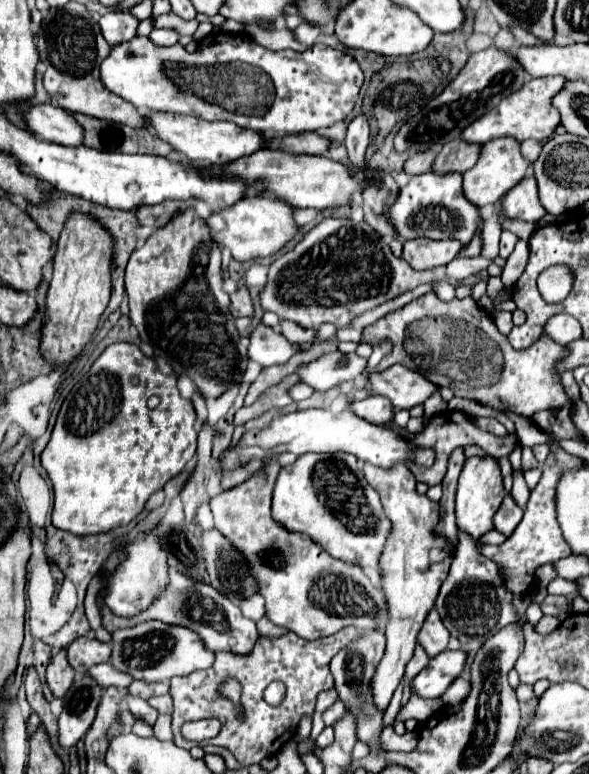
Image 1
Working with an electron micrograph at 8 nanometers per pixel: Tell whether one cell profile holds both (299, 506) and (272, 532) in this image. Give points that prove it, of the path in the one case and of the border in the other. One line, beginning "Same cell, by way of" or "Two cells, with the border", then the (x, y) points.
Two cells, with the border (281, 467), (273, 490), (271, 502), (272, 517), (278, 523), (285, 525), (288, 531), (308, 535), (310, 539), (313, 539), (330, 553)

